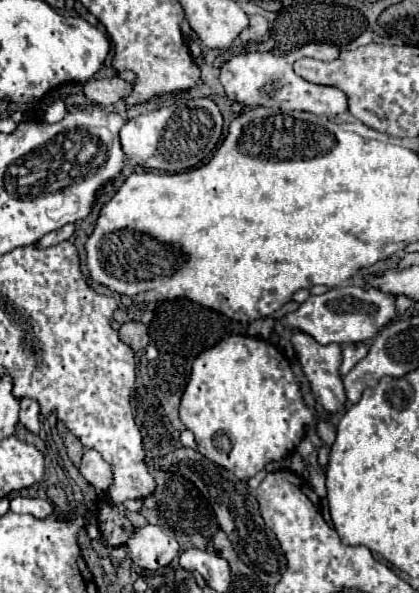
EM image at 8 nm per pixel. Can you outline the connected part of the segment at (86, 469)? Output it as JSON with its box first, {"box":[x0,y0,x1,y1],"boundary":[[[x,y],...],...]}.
{"box":[79,450,113,498],"boundary":[[[85,450],[83,452],[83,462],[79,472],[83,474],[83,478],[97,490],[97,494],[103,498],[105,492],[109,490],[111,482],[113,482],[113,472],[111,466],[101,458],[99,452],[95,450]]]}

